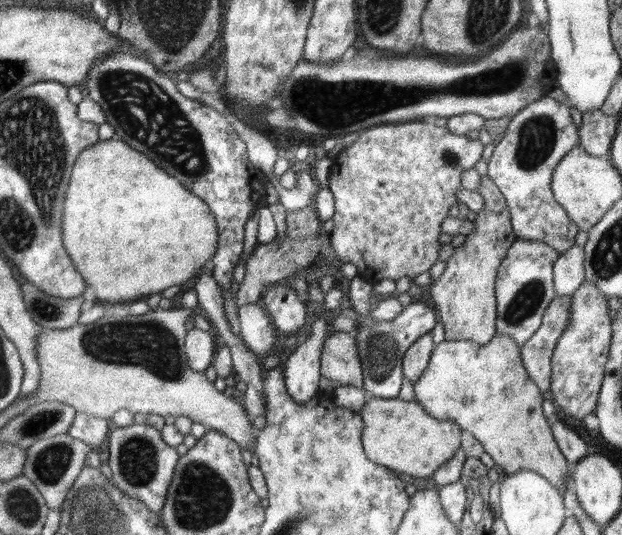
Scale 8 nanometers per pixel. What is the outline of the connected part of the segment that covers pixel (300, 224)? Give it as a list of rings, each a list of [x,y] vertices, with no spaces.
[[[309,205],[301,210],[287,211],[286,213],[285,224],[287,224],[287,228],[284,236],[266,246],[255,246],[246,259],[245,276],[235,296],[237,310],[245,304],[261,304],[267,289],[276,283],[284,284],[297,275],[302,276],[305,274],[305,268],[312,265],[317,260],[317,256],[321,256],[323,262],[326,262],[330,268],[342,268],[343,262],[332,247],[330,234],[322,229],[323,222],[318,217],[315,208]]]

